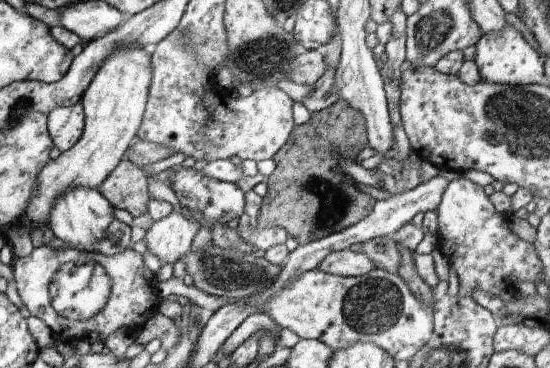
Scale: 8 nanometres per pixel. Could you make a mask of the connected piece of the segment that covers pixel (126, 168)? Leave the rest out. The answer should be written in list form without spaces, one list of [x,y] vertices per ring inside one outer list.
[[[122,160],[98,190],[114,208],[127,210],[134,218],[148,212],[147,177],[129,160]]]

